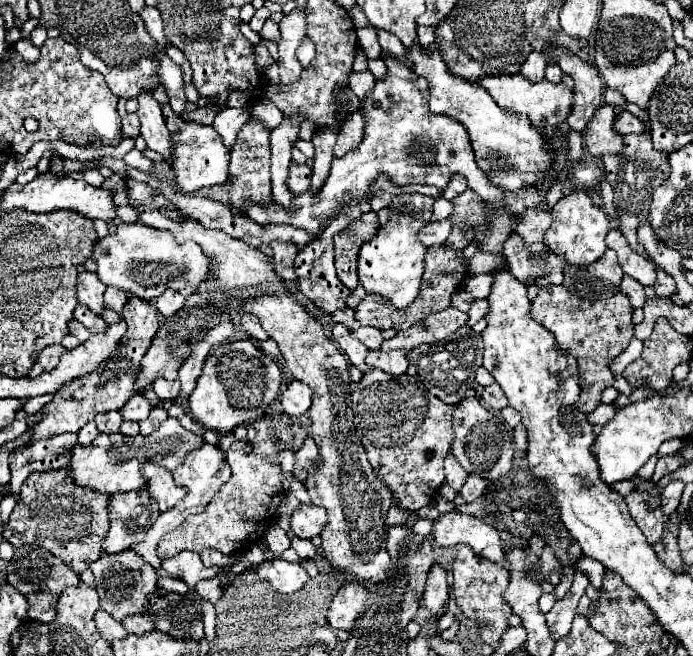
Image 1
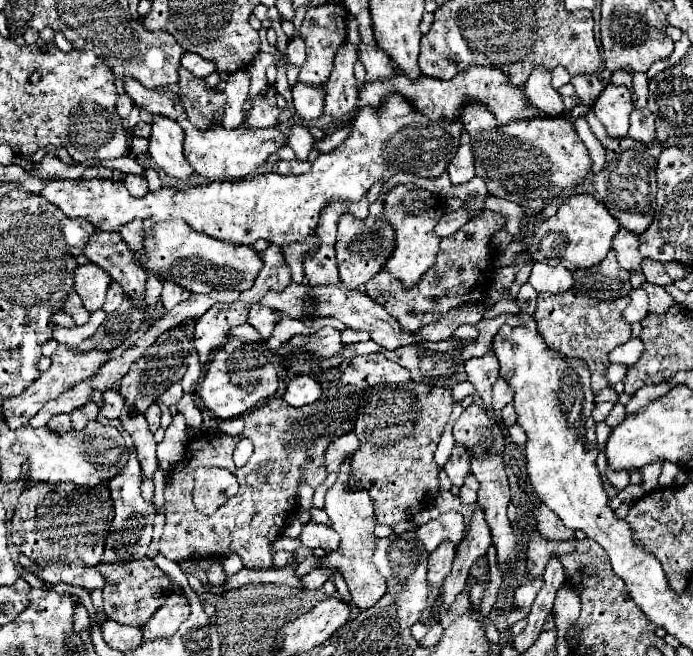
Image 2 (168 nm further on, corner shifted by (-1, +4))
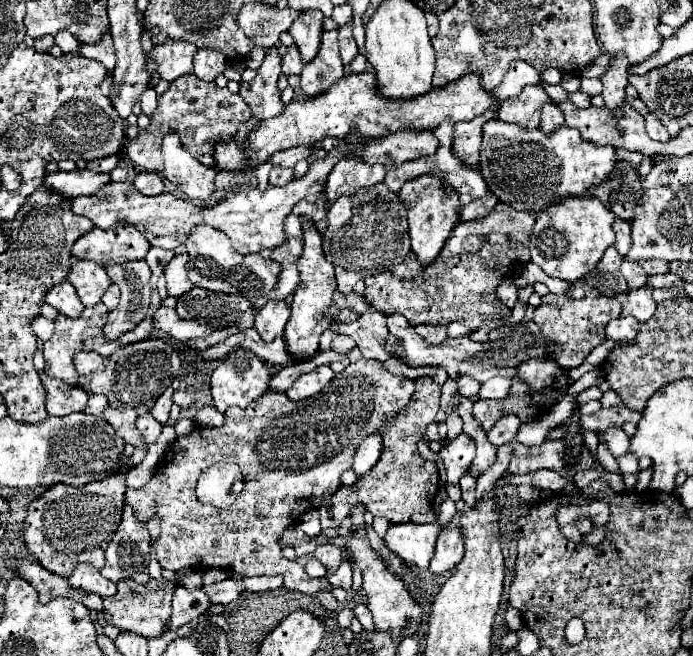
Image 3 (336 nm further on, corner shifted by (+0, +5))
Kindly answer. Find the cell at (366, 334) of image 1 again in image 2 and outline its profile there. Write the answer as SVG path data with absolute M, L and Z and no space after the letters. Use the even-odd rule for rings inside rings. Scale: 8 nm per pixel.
M352 329L342 331L344 343L358 343L358 341L368 341L368 339L370 339L370 335L366 335L364 331L352 331Z

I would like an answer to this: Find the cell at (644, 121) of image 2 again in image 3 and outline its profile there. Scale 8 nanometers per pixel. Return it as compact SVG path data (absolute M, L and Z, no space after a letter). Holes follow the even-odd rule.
M647 114L647 116L645 116L645 122L647 122L647 134L649 134L653 140L657 140L657 142L669 142L669 140L671 140L669 132L665 130L665 126L663 126L653 114Z

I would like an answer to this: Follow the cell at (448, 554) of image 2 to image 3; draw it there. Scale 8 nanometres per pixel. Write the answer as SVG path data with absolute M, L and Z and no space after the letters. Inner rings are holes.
M455 522L445 524L445 528L437 538L435 556L431 558L429 570L433 574L443 574L447 570L453 570L463 560L463 552L465 552L465 544L463 544L461 526Z

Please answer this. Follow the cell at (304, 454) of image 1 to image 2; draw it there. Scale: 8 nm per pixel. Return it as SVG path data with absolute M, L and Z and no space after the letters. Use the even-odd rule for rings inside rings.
M348 433L344 437L336 437L328 449L326 449L326 473L332 473L340 469L340 463L354 453L354 449L358 447L358 437L354 433Z

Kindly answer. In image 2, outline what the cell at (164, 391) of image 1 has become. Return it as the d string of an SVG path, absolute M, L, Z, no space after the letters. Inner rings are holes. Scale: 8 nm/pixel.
M174 383L166 393L160 395L160 401L164 405L176 405L180 399L182 399L182 385L180 383Z

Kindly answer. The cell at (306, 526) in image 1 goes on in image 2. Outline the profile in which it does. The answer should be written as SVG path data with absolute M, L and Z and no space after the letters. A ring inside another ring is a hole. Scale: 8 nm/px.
M308 521L302 525L302 533L300 533L300 541L304 547L316 549L322 547L324 551L336 549L340 535L336 533L336 529L328 523L316 523L316 521Z

